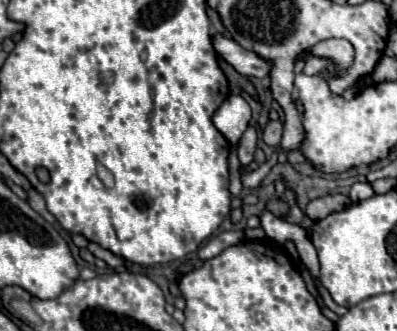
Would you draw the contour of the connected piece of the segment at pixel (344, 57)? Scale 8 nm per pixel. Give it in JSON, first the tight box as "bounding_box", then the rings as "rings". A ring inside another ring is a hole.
{"bounding_box":[314,38,354,68],"rings":[[[332,38],[332,40],[318,42],[314,46],[314,56],[334,58],[342,68],[348,68],[352,64],[352,58],[354,58],[354,48],[352,48],[352,44],[348,40]]]}

